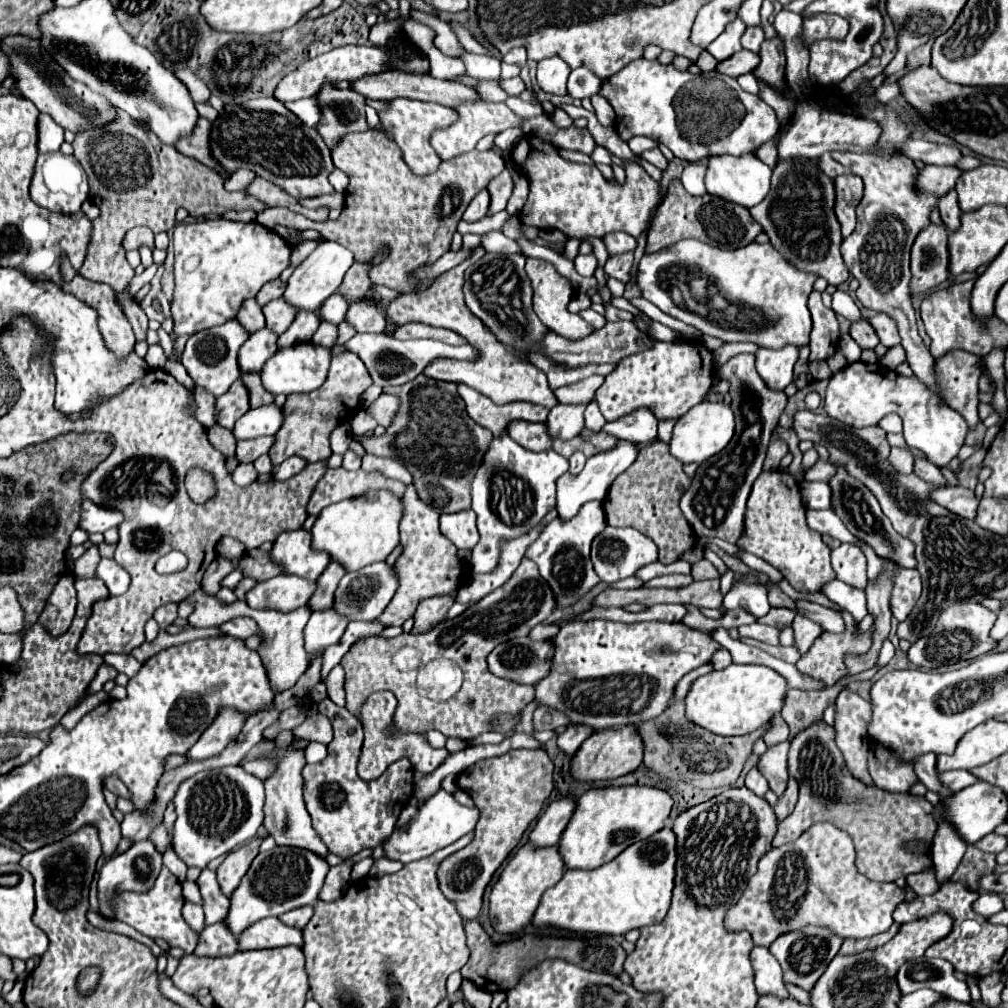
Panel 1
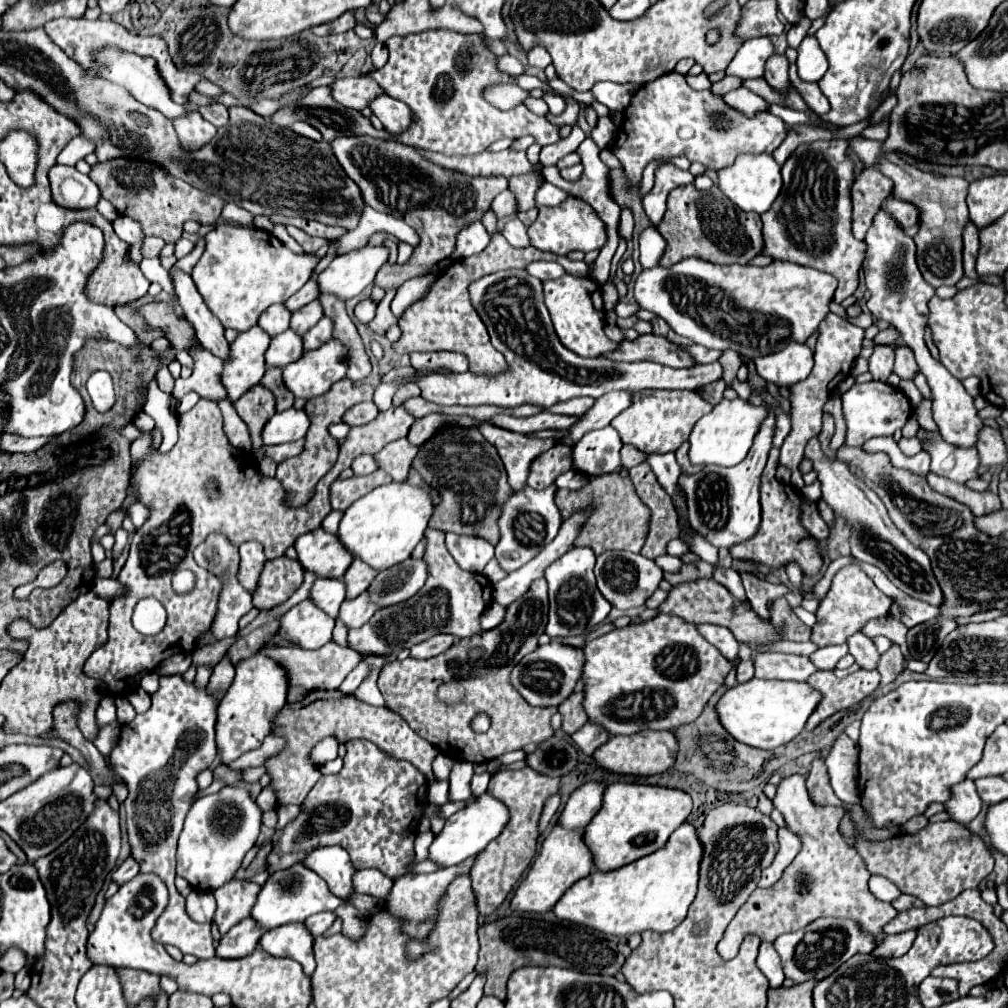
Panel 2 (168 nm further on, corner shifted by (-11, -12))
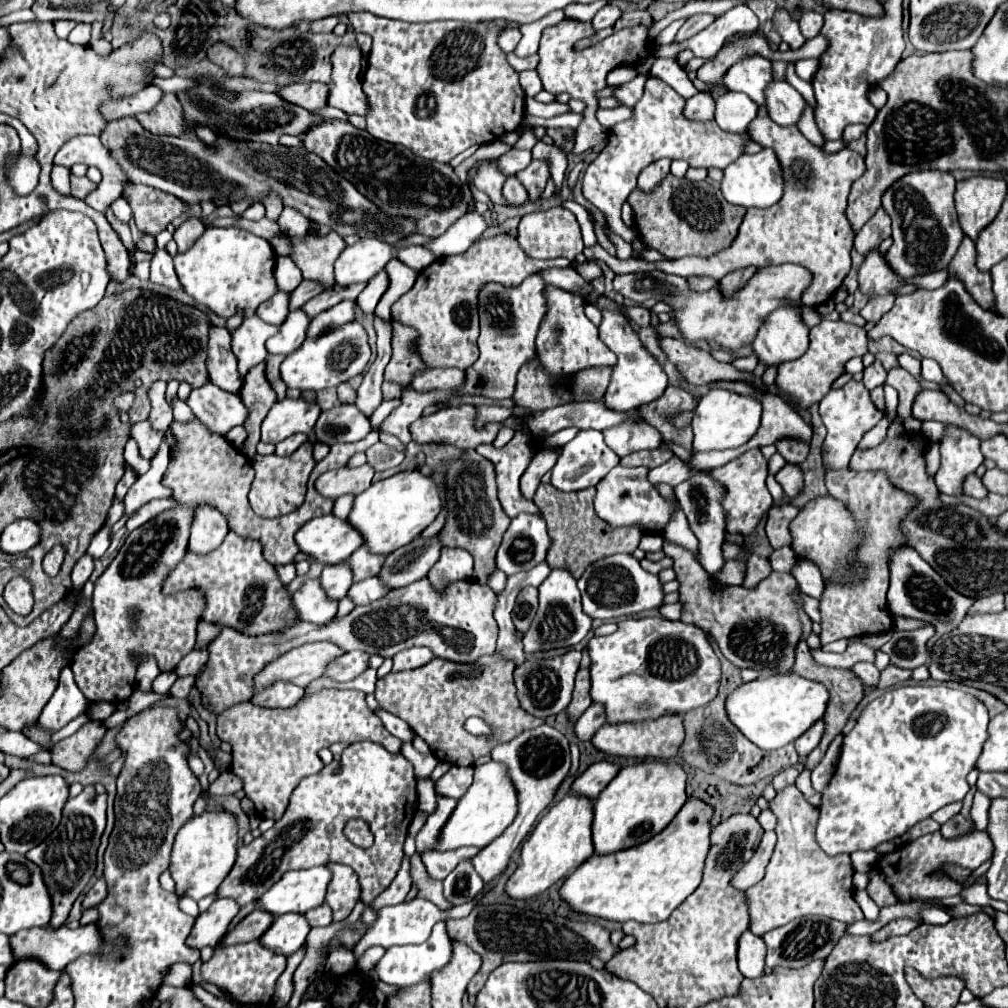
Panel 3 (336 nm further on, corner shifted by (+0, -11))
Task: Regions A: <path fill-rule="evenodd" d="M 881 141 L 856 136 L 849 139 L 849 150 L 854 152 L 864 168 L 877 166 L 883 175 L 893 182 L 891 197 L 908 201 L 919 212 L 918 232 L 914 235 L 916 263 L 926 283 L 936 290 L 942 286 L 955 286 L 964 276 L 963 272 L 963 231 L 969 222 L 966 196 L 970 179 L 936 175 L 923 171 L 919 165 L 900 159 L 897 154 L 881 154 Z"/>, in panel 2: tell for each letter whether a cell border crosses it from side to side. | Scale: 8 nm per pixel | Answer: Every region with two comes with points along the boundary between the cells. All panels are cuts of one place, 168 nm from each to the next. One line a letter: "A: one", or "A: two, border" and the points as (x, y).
A: one

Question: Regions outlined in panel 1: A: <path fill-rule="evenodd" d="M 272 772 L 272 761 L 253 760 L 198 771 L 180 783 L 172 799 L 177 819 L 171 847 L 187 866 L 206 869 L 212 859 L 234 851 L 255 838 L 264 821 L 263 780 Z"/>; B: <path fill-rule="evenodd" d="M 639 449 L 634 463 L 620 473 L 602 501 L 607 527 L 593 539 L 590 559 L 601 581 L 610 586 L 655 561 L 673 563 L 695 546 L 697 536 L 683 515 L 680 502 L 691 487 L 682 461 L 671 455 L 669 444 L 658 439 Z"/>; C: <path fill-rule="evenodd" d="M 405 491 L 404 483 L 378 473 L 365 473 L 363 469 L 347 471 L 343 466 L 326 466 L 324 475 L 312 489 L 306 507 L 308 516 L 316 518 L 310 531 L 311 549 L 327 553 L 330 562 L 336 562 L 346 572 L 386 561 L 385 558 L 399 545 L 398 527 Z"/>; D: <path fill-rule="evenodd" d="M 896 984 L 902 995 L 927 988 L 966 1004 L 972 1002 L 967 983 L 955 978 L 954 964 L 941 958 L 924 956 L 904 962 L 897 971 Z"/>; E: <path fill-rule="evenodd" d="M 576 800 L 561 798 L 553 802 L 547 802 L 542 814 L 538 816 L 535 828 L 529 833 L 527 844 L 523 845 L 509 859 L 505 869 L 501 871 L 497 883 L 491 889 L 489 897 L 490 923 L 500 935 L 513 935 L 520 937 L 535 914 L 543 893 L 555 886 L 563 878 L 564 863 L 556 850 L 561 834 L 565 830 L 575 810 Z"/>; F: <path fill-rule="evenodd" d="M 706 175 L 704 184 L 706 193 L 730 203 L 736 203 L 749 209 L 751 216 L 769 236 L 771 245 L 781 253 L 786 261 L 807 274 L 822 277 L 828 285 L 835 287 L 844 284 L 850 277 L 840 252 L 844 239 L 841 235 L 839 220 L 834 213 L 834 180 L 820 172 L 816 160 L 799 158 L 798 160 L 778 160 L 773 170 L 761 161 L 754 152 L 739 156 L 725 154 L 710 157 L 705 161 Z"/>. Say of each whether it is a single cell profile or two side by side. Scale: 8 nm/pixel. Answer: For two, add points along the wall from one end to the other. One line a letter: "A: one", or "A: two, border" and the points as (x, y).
A: two, border (240, 766), (251, 772), (262, 780)
B: two, border (607, 524), (612, 526), (633, 526), (638, 529), (654, 543), (657, 548), (658, 559)
C: two, border (401, 498), (383, 488), (370, 489), (360, 496), (328, 504), (316, 518)
D: one
E: two, border (527, 844), (530, 843), (536, 848), (555, 846)
F: two, border (772, 170), (769, 191), (757, 204), (749, 209)

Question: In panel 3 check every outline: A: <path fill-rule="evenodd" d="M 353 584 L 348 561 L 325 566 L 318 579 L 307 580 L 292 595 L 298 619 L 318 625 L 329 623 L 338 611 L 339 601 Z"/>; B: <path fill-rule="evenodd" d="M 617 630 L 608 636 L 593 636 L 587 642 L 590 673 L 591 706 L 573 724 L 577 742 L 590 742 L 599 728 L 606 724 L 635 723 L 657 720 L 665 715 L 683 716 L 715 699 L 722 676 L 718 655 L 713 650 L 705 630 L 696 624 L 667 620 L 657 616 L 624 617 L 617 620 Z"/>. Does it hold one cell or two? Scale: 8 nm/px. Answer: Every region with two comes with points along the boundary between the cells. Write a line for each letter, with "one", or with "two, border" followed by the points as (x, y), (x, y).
A: two, border (318, 578), (325, 593), (332, 600), (338, 602)
B: two, border (591, 703), (599, 703), (602, 706), (606, 722)

